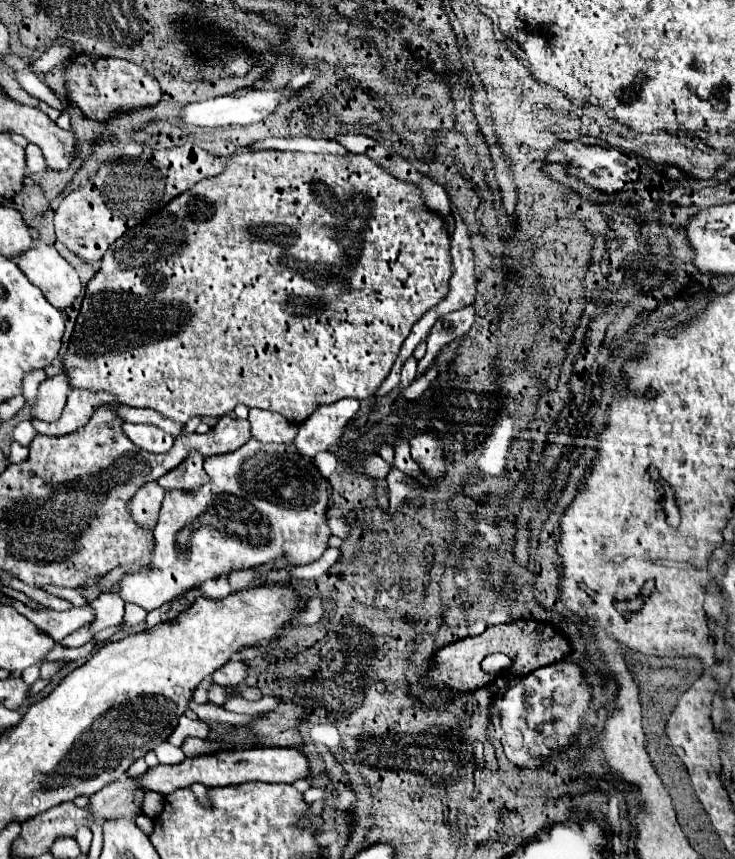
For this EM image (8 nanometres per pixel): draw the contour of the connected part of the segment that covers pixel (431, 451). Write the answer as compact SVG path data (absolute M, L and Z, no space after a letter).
M419 434L411 440L411 456L431 478L445 476L443 446L431 434Z

